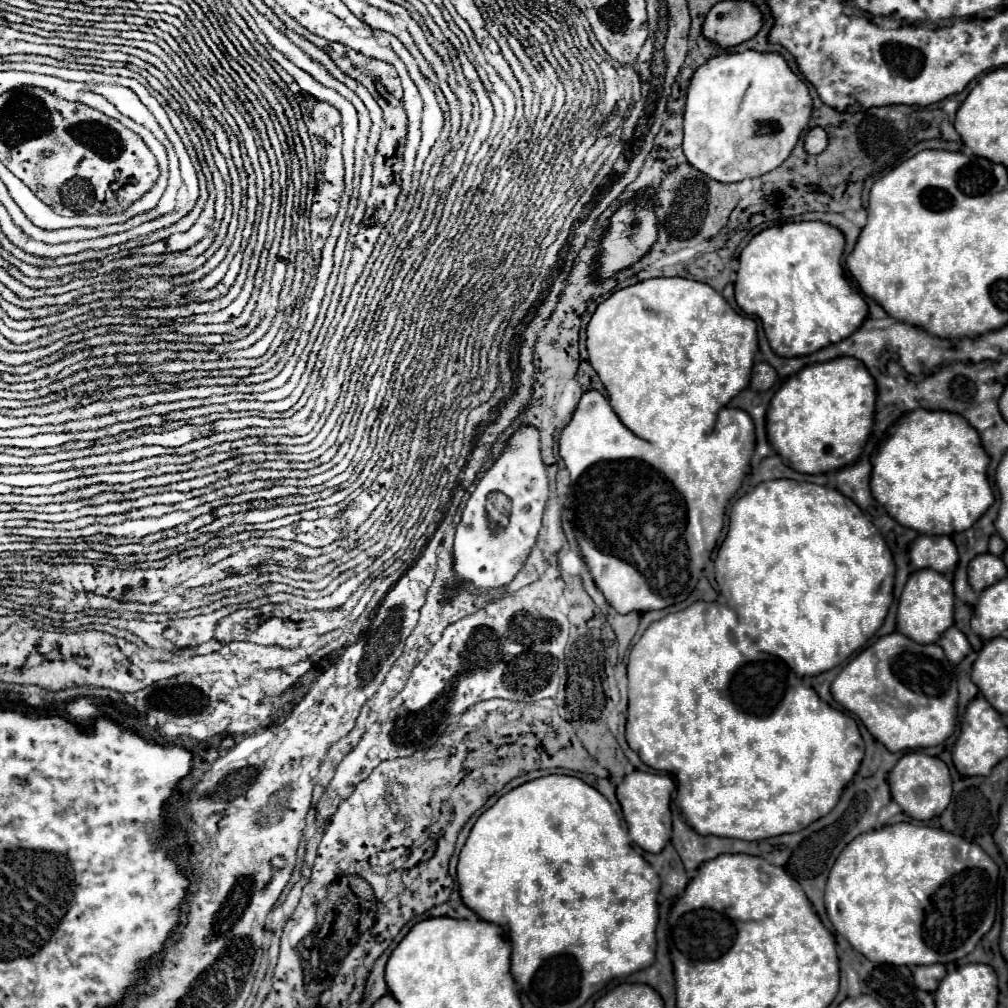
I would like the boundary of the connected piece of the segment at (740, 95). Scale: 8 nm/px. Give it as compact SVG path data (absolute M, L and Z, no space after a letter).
M745 50L741 54L715 56L703 64L687 90L683 152L693 168L717 182L739 182L775 170L791 154L811 116L811 96L805 82L775 54Z

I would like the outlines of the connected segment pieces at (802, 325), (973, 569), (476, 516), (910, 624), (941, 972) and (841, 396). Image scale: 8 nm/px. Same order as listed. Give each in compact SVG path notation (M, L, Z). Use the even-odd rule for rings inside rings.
M811 220L765 228L757 236L753 236L753 240L743 248L735 280L735 300L745 314L755 314L757 318L761 318L765 336L775 354L783 358L813 354L825 346L843 342L867 318L867 302L843 274L843 246L845 236L839 228L819 220Z
M991 552L979 554L969 562L969 584L975 592L981 592L983 588L999 582L1007 576L1005 562L999 556L993 556Z
M523 426L509 436L505 450L485 472L485 476L479 480L477 490L471 494L463 510L461 522L455 532L455 546L453 546L453 562L455 562L453 568L461 580L467 580L471 588L491 590L491 588L501 588L515 578L515 574L525 564L535 544L535 538L539 534L543 508L549 496L547 486L549 486L547 466L539 450L539 430L535 426ZM495 490L503 492L513 502L509 524L499 532L491 530L487 508L485 508L487 494Z
M933 568L915 570L899 598L899 610L897 610L897 632L909 636L911 640L917 640L917 644L931 644L937 642L939 636L953 626L953 606L955 606L955 594L953 584L941 574L933 572Z
M931 964L931 966L917 966L913 970L913 978L915 984L925 990L925 992L935 992L937 984L943 980L945 976L945 966L943 964Z
M855 358L811 364L785 380L767 410L767 438L773 450L801 474L821 474L853 464L871 432L875 382Z

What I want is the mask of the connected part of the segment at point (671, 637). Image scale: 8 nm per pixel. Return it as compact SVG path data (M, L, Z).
M695 602L695 604L687 606L685 610L667 614L665 618L653 622L643 632L639 642L631 648L627 674L629 674L627 742L629 742L631 750L635 750L647 766L661 770L661 772L669 772L675 778L677 804L679 804L681 812L685 814L689 826L701 836L713 834L713 836L741 838L741 840L763 840L763 838L781 836L787 832L799 832L799 830L807 828L811 822L827 816L835 808L843 788L851 782L851 778L855 776L855 772L863 760L865 746L863 746L863 738L859 734L857 722L849 714L835 710L827 702L823 702L813 688L797 682L781 658L775 658L775 656L771 658L769 654L757 652L755 644L739 632L737 614L725 604Z

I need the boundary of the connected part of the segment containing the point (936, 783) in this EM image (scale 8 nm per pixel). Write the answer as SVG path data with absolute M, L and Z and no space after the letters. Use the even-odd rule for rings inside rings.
M907 752L889 772L889 788L893 800L901 806L905 814L915 820L931 820L939 816L951 802L951 776L943 760L927 756L923 752Z

